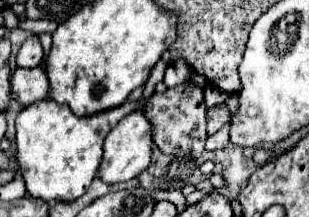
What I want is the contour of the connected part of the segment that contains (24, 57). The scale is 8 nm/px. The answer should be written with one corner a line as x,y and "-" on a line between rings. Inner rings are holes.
29,36
17,54
17,66
33,68
41,64
41,58
43,58
43,46
39,36

